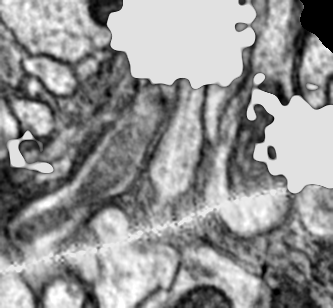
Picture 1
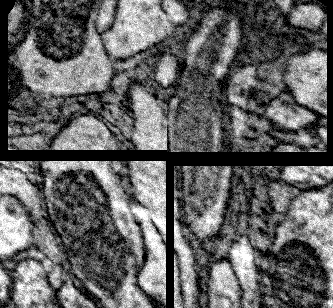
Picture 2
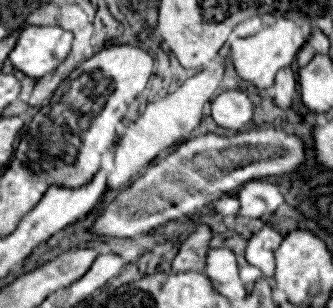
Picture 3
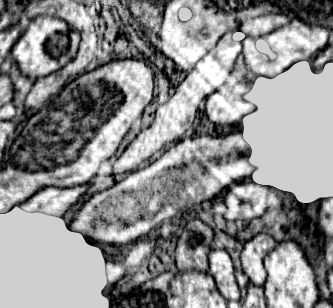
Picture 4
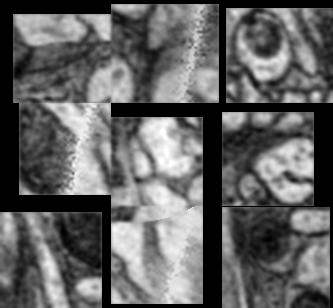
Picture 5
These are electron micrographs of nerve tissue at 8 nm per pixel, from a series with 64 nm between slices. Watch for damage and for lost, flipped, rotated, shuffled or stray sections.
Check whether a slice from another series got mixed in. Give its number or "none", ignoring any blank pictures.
none

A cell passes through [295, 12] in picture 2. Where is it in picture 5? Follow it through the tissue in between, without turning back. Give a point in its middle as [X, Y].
[230, 116]

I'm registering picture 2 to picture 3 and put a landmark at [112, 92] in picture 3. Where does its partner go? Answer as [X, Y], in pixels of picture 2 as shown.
[95, 178]

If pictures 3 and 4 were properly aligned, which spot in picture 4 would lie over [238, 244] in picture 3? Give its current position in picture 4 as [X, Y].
[232, 247]

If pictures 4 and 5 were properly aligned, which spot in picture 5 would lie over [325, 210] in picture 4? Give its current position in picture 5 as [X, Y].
[228, 121]

